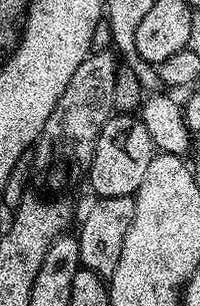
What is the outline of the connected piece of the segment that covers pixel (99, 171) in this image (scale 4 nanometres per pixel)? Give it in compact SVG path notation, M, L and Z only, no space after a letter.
M114 114L106 126L102 126L102 134L98 134L92 163L86 169L86 180L92 183L97 197L135 196L138 186L142 186L142 178L146 178L146 169L150 166L153 155L150 130L146 130L142 121L132 114Z

